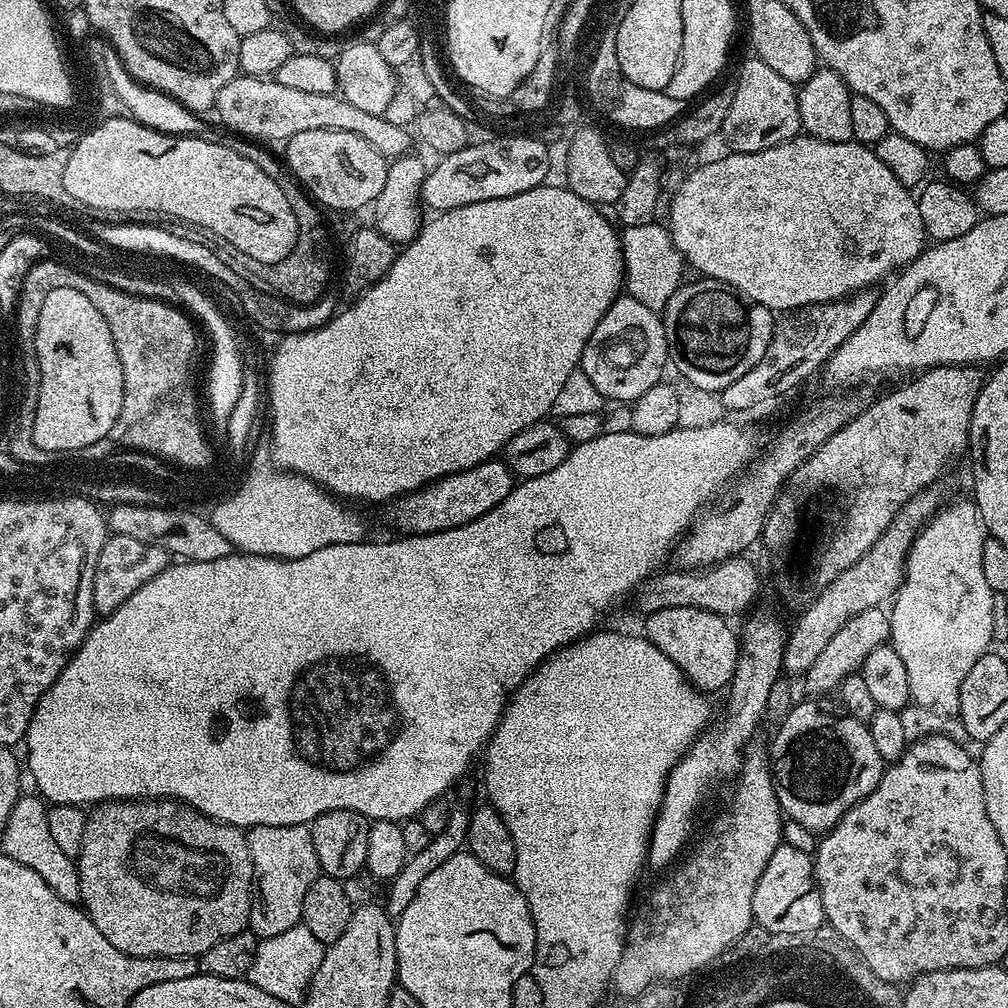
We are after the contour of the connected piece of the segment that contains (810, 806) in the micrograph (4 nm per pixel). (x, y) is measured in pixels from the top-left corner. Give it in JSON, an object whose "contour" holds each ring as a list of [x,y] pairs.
{"contour":[[[804,700],[801,704],[794,705],[785,714],[784,721],[772,740],[772,749],[769,747],[766,752],[772,770],[774,794],[780,803],[781,813],[789,821],[792,819],[794,823],[801,824],[806,831],[816,832],[815,834],[831,830],[855,804],[871,794],[874,786],[878,786],[886,767],[885,760],[874,746],[874,738],[867,723],[837,712],[827,712],[812,700]]]}

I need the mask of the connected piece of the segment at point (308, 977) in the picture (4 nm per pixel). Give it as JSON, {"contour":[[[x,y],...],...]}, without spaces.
{"contour":[[[303,922],[294,925],[282,934],[274,934],[274,938],[260,940],[254,954],[254,966],[250,966],[247,979],[258,990],[266,990],[266,994],[274,994],[289,1006],[303,1005],[304,995],[308,993],[314,974],[318,974],[318,966],[322,966],[326,945],[318,942],[310,930],[306,930]]]}

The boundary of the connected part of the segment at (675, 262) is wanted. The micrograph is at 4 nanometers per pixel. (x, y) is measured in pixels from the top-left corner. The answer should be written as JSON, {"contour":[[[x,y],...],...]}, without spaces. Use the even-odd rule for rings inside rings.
{"contour":[[[648,221],[642,226],[632,226],[621,231],[621,248],[624,258],[624,288],[630,295],[655,312],[661,313],[670,298],[683,283],[683,272],[686,272],[684,257],[674,246],[673,238],[667,227]]]}

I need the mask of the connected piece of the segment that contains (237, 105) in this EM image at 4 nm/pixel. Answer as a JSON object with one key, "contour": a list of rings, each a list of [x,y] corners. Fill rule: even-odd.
{"contour":[[[238,74],[230,82],[226,82],[226,86],[218,90],[215,112],[217,118],[228,127],[225,129],[229,133],[253,142],[287,142],[294,138],[294,134],[302,134],[306,130],[346,130],[350,134],[358,134],[358,138],[366,138],[366,142],[370,142],[374,150],[378,150],[378,154],[382,154],[389,162],[397,156],[409,155],[411,148],[408,147],[413,140],[408,128],[394,126],[394,122],[386,122],[384,115],[366,114],[366,110],[346,102],[346,98],[336,92],[314,94],[282,86],[282,82],[275,78],[263,76]]]}

